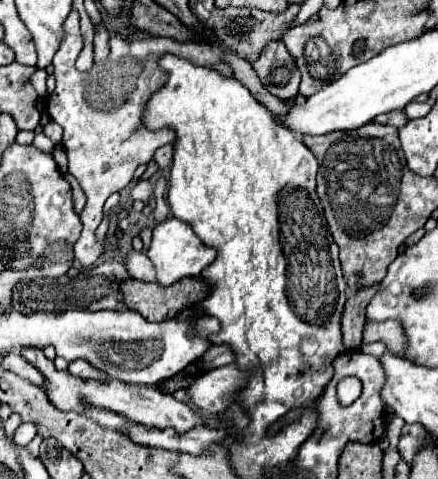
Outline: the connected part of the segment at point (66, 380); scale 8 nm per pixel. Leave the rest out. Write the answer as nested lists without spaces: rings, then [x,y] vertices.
[[[27,347],[27,349],[23,349],[23,355],[29,363],[37,365],[37,369],[41,369],[41,373],[45,373],[45,377],[49,377],[49,401],[61,411],[83,413],[81,401],[89,401],[91,405],[97,405],[97,407],[103,407],[103,409],[113,409],[115,413],[125,413],[125,417],[133,417],[133,421],[149,427],[149,429],[173,427],[177,433],[187,433],[187,431],[203,425],[203,417],[197,415],[191,407],[187,407],[185,403],[177,401],[173,395],[163,393],[155,387],[129,385],[129,383],[121,383],[121,381],[115,381],[115,379],[111,379],[105,385],[99,383],[99,381],[83,381],[79,377],[73,377],[69,373],[61,373],[61,371],[53,369],[53,361],[49,361],[43,355],[41,347]]]

